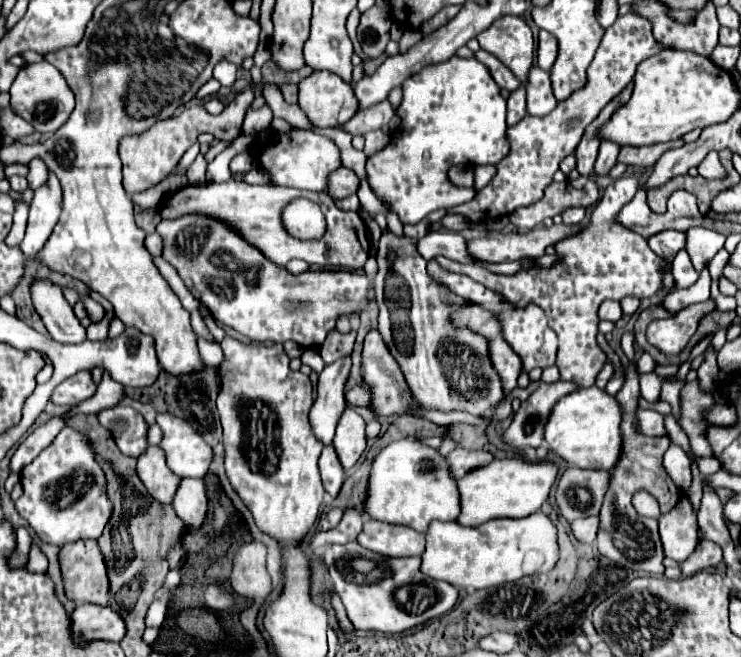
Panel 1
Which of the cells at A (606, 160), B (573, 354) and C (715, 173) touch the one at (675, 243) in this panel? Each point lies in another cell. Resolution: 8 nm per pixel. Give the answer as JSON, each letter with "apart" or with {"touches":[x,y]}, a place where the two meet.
{"A":"apart","B":{"touches":[655,252]},"C":"apart"}

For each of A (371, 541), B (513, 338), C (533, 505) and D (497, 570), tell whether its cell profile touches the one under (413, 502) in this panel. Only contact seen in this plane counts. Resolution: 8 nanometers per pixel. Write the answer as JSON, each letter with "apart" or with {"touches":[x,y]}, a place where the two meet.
{"A":{"touches":[396,523]},"B":"apart","C":{"touches":[458,498]},"D":{"touches":[439,520]}}

